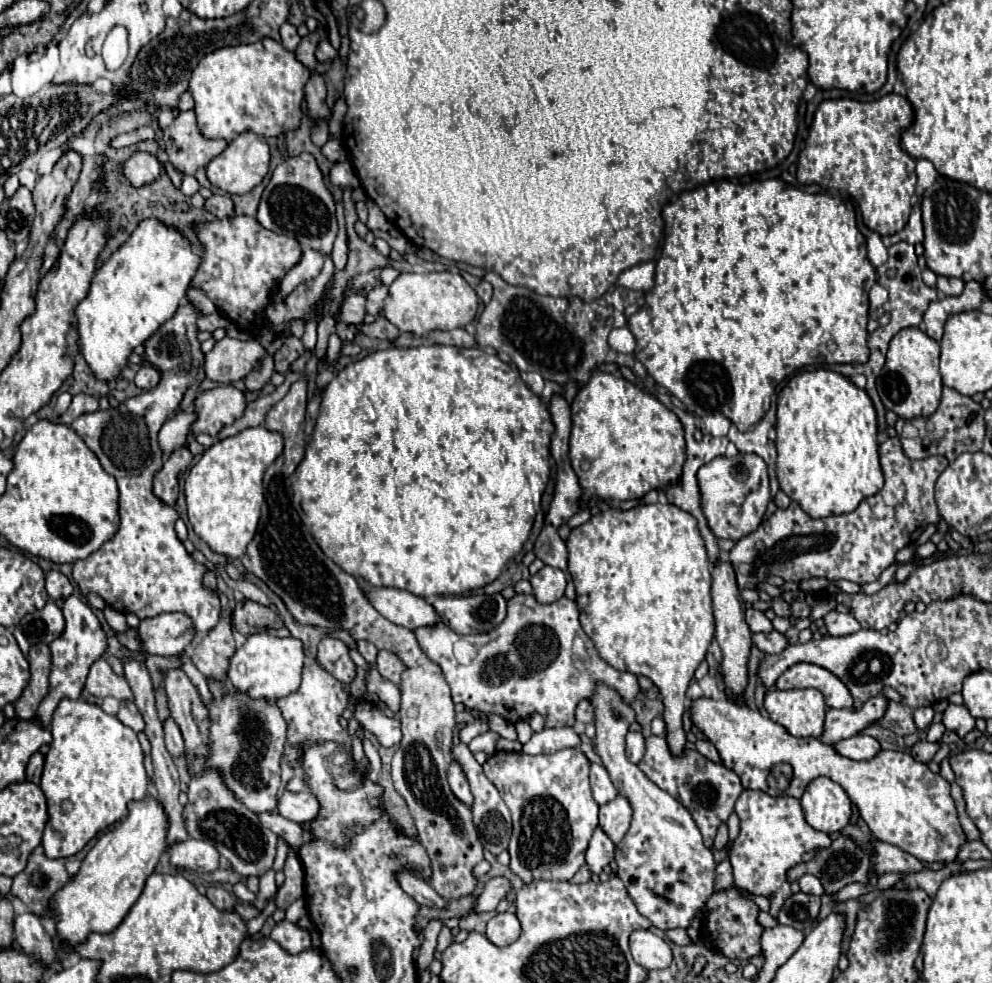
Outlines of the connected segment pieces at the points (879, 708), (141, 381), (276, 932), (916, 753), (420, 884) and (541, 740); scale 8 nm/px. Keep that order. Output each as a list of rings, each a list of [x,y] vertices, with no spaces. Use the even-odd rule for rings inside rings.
[[[873,696],[871,700],[863,702],[859,708],[829,710],[821,742],[835,744],[877,724],[885,716],[885,706],[889,706],[889,700],[885,696]]]
[[[143,364],[143,366],[139,368],[137,376],[135,376],[135,386],[141,388],[141,390],[151,390],[151,388],[155,388],[157,384],[159,384],[159,372],[157,372],[157,368]]]
[[[283,920],[279,924],[275,924],[275,928],[271,930],[271,938],[275,942],[279,942],[287,952],[291,954],[297,954],[297,952],[303,952],[307,948],[311,948],[311,936],[305,928],[289,922],[289,920]]]
[[[921,740],[910,750],[910,754],[919,762],[928,764],[936,752],[939,749],[938,742],[928,742],[927,740]]]
[[[401,870],[395,874],[399,886],[417,902],[417,904],[425,904],[425,906],[431,906],[431,908],[443,908],[445,906],[445,900],[425,882],[425,880],[419,880],[417,876],[413,876],[409,870]]]
[[[545,728],[541,732],[535,732],[531,740],[523,746],[525,754],[551,754],[563,748],[579,748],[581,738],[575,732],[575,728]]]

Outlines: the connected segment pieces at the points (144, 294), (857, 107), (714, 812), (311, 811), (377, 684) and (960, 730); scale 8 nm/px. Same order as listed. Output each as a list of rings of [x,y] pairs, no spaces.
[[[145,218],[137,224],[127,242],[95,272],[87,298],[75,310],[81,352],[99,380],[115,378],[133,348],[173,318],[199,266],[201,256],[191,250],[181,230],[165,226],[159,218]]]
[[[887,94],[875,102],[859,102],[853,98],[825,100],[819,104],[805,148],[799,154],[797,180],[801,184],[819,184],[825,190],[841,190],[849,194],[861,208],[865,224],[881,236],[901,232],[911,214],[911,196],[915,194],[917,174],[915,160],[901,150],[901,134],[913,124],[915,112],[905,96]]]
[[[651,736],[645,740],[645,746],[647,746],[647,752],[645,752],[643,760],[639,762],[641,772],[651,782],[655,782],[661,790],[665,790],[673,798],[677,798],[693,814],[693,818],[703,834],[705,846],[711,848],[717,826],[729,818],[729,814],[733,812],[735,800],[743,792],[741,780],[737,778],[737,774],[733,774],[733,770],[725,768],[723,764],[709,762],[697,750],[685,750],[685,754],[681,758],[671,756],[665,736]]]
[[[307,790],[299,792],[299,794],[285,792],[277,804],[277,812],[281,816],[285,816],[287,820],[293,820],[293,822],[301,822],[301,824],[313,822],[319,816],[319,810],[321,810],[319,800],[315,798],[315,794],[311,794]]]
[[[371,666],[371,670],[369,670],[365,682],[367,682],[367,690],[373,692],[373,694],[377,694],[377,696],[379,696],[379,698],[389,706],[389,710],[393,710],[395,714],[399,712],[401,704],[399,688],[397,688],[393,682],[381,678],[375,666]]]
[[[949,704],[947,710],[943,712],[943,724],[947,730],[951,730],[963,738],[967,732],[971,732],[975,728],[975,718],[969,714],[969,710],[965,706]]]

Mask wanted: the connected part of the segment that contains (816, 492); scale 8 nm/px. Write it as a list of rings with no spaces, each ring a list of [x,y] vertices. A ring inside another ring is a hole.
[[[833,370],[797,372],[777,396],[777,480],[785,494],[811,518],[853,512],[865,498],[883,488],[883,472],[877,454],[877,416],[871,398],[849,378]]]

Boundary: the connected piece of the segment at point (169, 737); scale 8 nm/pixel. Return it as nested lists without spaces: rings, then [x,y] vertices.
[[[169,718],[169,720],[165,722],[165,728],[163,728],[163,730],[165,730],[165,746],[167,746],[169,754],[171,754],[173,758],[185,758],[183,736],[181,736],[177,724]]]

